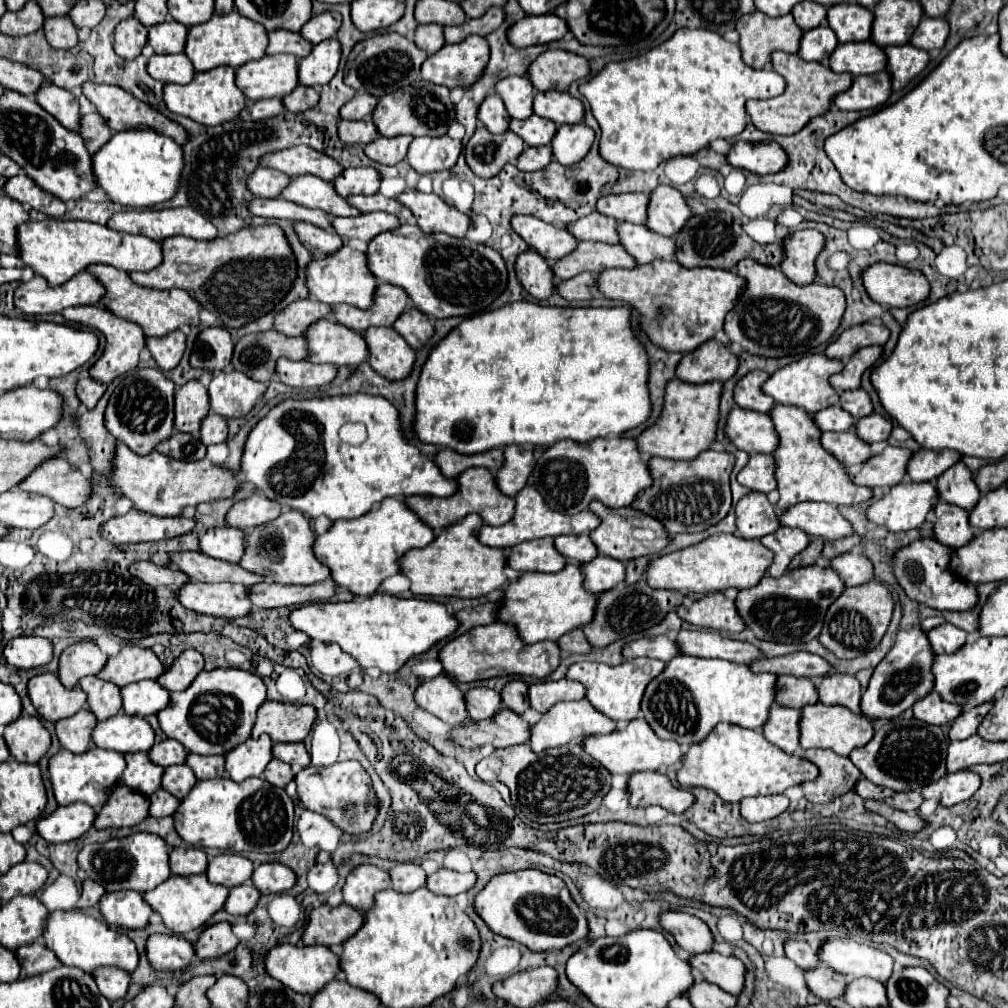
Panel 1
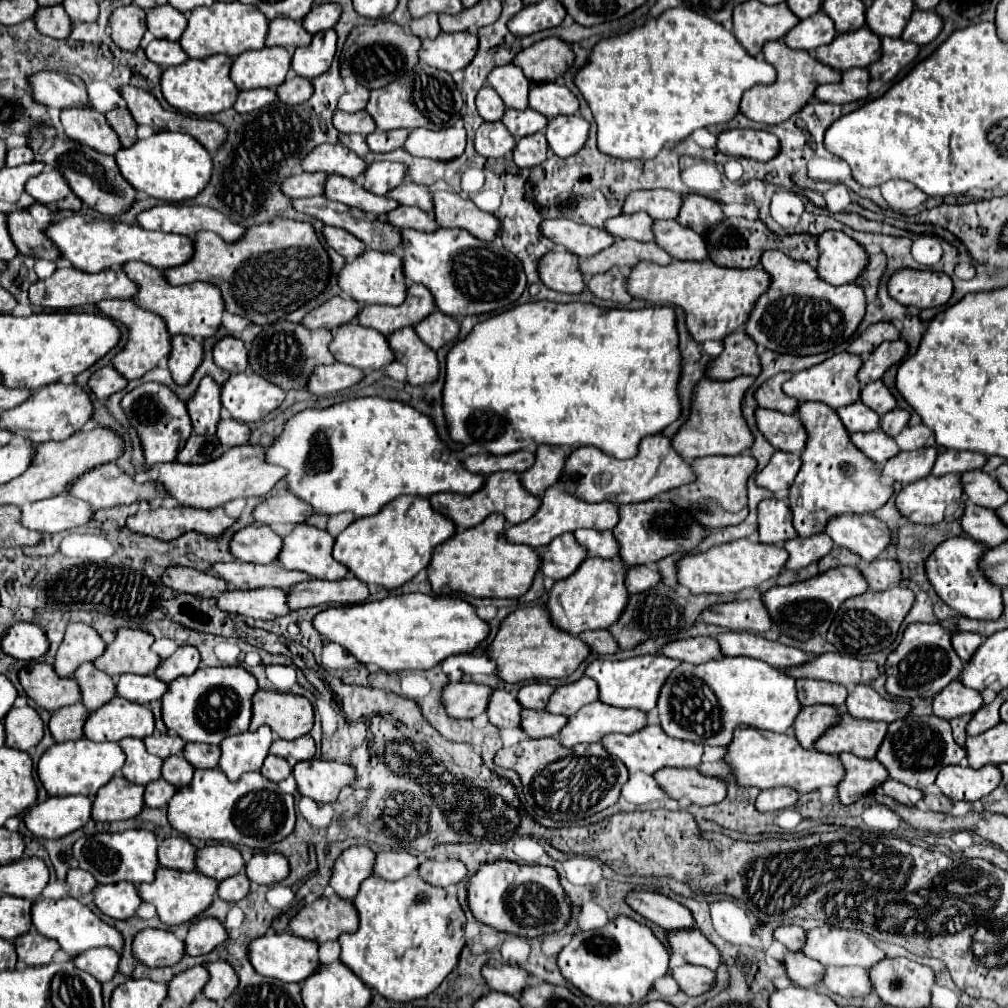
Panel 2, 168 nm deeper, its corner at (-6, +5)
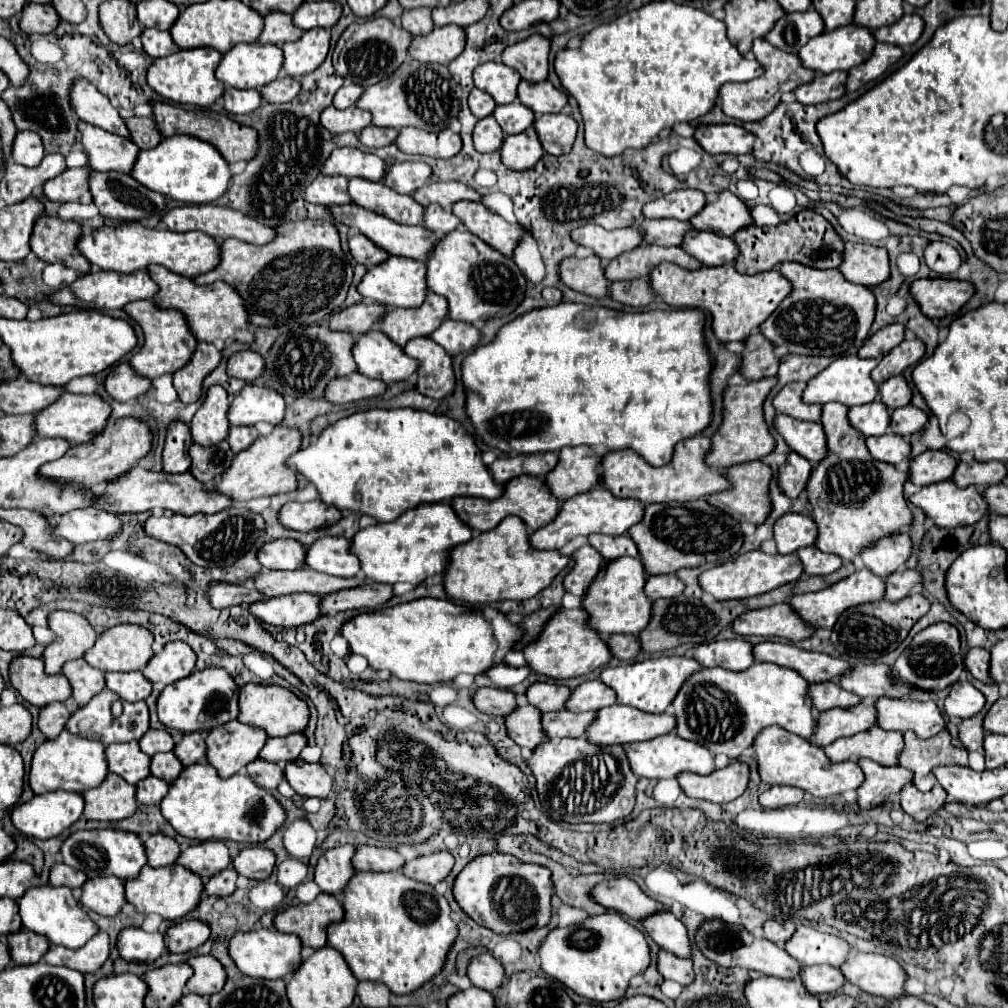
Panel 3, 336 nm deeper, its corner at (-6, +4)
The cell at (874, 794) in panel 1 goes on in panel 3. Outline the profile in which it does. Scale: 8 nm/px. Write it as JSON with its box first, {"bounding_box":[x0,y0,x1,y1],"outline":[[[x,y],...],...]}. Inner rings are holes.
{"bounding_box":[900,784,946,822],"outline":[[[906,784],[906,788],[900,792],[900,804],[906,814],[924,822],[946,804],[946,792],[940,788],[940,784],[936,784],[930,792],[920,792],[914,788],[914,784]]]}

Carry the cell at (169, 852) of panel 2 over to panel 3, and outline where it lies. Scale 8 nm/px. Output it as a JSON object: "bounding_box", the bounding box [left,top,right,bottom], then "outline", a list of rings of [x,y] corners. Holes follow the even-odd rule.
{"bounding_box":[144,834,180,868],"outline":[[[152,834],[146,842],[144,842],[144,848],[146,848],[146,858],[150,866],[158,868],[158,866],[170,866],[178,860],[180,856],[180,846],[174,838],[170,836],[164,836],[164,834]]]}

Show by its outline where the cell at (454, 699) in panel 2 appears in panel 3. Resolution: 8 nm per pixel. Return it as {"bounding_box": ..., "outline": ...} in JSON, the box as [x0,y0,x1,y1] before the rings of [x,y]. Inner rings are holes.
{"bounding_box":[474,688,516,716],"outline":[[[480,688],[474,694],[474,704],[480,712],[492,716],[508,716],[516,708],[516,694],[504,688]]]}

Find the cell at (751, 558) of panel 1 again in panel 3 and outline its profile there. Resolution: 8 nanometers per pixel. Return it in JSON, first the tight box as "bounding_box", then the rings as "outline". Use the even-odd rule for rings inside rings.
{"bounding_box":[700,550,802,600],"outline":[[[754,550],[748,554],[742,554],[738,560],[726,562],[722,566],[714,566],[700,576],[700,586],[704,592],[714,596],[716,600],[742,600],[750,596],[766,594],[774,588],[780,588],[784,584],[794,584],[802,576],[802,560],[796,554],[784,556],[784,554],[766,554],[762,550]]]}

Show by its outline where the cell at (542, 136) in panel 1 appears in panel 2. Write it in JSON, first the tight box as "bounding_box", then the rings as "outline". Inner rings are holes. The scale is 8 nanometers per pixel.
{"bounding_box":[502,109,548,139],"outline":[[[506,109],[504,117],[502,117],[502,123],[508,127],[508,131],[516,137],[516,139],[522,139],[526,135],[534,135],[538,131],[544,131],[546,129],[546,123],[548,119],[534,111],[534,109],[524,109],[524,111],[516,111],[516,109]]]}

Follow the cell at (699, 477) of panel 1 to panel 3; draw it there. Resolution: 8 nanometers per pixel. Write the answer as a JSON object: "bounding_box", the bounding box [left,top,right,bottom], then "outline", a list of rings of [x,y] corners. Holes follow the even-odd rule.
{"bounding_box":[708,462,772,524],"outline":[[[746,462],[738,464],[736,468],[728,468],[728,480],[732,482],[732,490],[712,494],[708,502],[722,512],[728,512],[734,520],[738,522],[752,522],[752,524],[762,524],[766,522],[770,510],[772,510],[772,498],[770,498],[770,480],[772,480],[772,470],[764,462]]]}

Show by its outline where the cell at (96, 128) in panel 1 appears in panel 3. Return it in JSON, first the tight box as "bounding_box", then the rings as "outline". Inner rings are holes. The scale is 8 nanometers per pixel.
{"bounding_box":[126,116,162,150],"outline":[[[132,116],[126,120],[126,126],[132,134],[132,142],[146,150],[146,148],[154,148],[160,144],[162,134],[156,128],[156,122],[152,118],[142,118],[142,116]]]}

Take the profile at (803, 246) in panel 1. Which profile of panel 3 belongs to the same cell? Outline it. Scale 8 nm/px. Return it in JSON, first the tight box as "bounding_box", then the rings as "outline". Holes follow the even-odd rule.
{"bounding_box":[838,242,890,286],"outline":[[[846,242],[844,262],[838,270],[854,284],[878,286],[890,278],[888,250],[870,244]]]}

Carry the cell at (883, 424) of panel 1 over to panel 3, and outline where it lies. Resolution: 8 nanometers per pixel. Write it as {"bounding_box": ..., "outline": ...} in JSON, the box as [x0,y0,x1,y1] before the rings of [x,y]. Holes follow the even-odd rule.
{"bounding_box":[890,404,928,436],"outline":[[[908,404],[908,406],[902,406],[902,408],[896,408],[892,412],[892,420],[890,420],[890,430],[894,434],[900,434],[900,436],[910,436],[914,432],[920,432],[924,430],[924,426],[928,424],[928,414],[922,412],[920,408]]]}

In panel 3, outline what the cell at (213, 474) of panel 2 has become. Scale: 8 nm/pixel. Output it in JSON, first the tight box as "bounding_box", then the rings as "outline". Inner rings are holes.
{"bounding_box":[214,426,302,502],"outline":[[[276,426],[268,436],[258,438],[248,450],[236,454],[232,466],[220,476],[218,482],[214,482],[214,488],[230,496],[234,502],[252,500],[258,496],[274,496],[280,492],[294,492],[298,488],[298,478],[296,472],[286,466],[286,460],[300,450],[300,444],[302,444],[300,430]]]}

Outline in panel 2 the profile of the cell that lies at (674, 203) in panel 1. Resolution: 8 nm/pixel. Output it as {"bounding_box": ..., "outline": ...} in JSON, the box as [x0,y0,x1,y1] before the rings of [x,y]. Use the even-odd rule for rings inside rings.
{"bounding_box":[676,193,724,233],"outline":[[[688,193],[682,197],[682,211],[678,213],[676,221],[690,227],[696,233],[704,233],[714,223],[722,221],[724,213],[720,203],[702,197],[698,193]]]}

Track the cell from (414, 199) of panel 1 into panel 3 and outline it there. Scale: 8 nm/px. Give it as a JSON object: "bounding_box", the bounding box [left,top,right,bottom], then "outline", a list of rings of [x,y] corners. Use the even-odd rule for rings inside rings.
{"bounding_box":[452,200,526,256],"outline":[[[460,200],[452,206],[452,212],[462,220],[462,224],[476,236],[480,236],[486,244],[502,252],[504,256],[512,256],[514,248],[526,234],[526,228],[520,224],[510,224],[498,214],[490,212],[480,202]]]}

